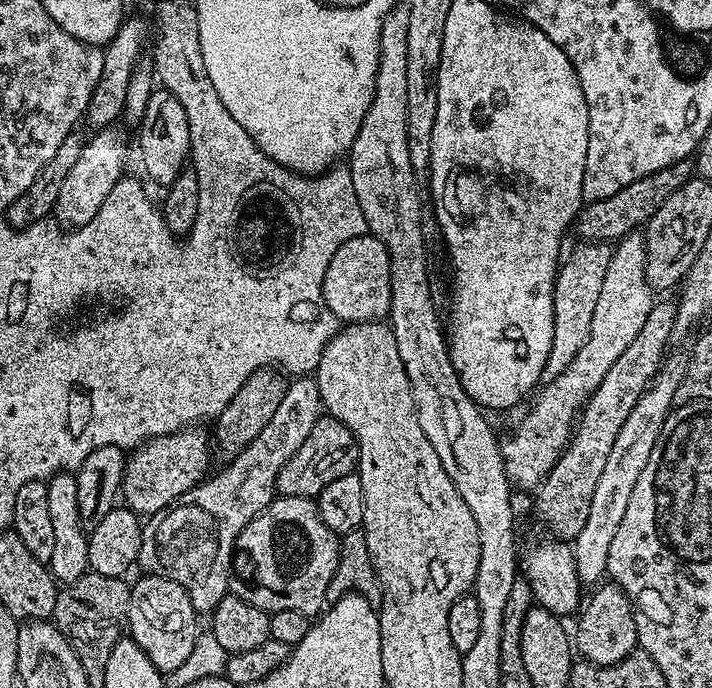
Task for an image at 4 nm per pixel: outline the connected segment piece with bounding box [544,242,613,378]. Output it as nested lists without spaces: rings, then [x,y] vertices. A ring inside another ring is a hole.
[[[580,242],[572,253],[563,257],[556,274],[554,290],[554,342],[550,346],[550,358],[544,367],[544,376],[551,378],[562,374],[566,366],[582,350],[590,334],[590,320],[594,318],[594,306],[602,290],[602,278],[606,278],[606,266],[610,266],[613,245],[608,242]]]

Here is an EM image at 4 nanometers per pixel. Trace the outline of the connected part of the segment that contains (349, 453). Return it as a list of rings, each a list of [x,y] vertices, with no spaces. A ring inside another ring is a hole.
[[[321,415],[320,420],[314,422],[314,430],[310,430],[310,434],[306,434],[306,442],[302,442],[302,446],[298,446],[298,450],[282,466],[276,479],[276,491],[281,496],[315,498],[319,496],[323,488],[330,486],[330,482],[334,482],[334,478],[342,478],[346,473],[353,471],[357,467],[359,458],[356,439],[348,427],[342,422],[338,422],[333,416]]]

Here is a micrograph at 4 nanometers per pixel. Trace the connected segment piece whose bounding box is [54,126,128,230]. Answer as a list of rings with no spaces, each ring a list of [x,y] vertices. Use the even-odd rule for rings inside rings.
[[[120,126],[102,128],[93,131],[82,146],[82,155],[74,167],[66,173],[62,182],[62,190],[58,194],[58,202],[54,209],[54,216],[65,229],[81,228],[102,210],[102,202],[110,195],[110,190],[125,175],[124,158],[128,152],[128,144],[124,141],[125,129]]]

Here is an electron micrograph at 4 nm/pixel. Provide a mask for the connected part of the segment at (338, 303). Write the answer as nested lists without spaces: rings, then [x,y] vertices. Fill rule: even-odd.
[[[365,234],[350,238],[334,250],[330,266],[322,282],[325,308],[345,325],[360,324],[363,320],[383,321],[390,310],[390,258],[386,246],[378,237]]]

